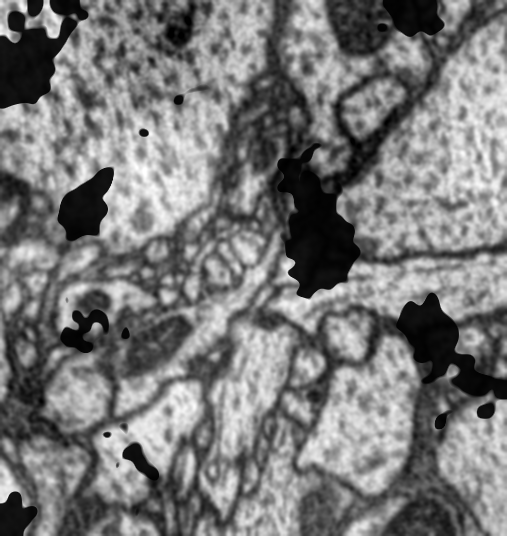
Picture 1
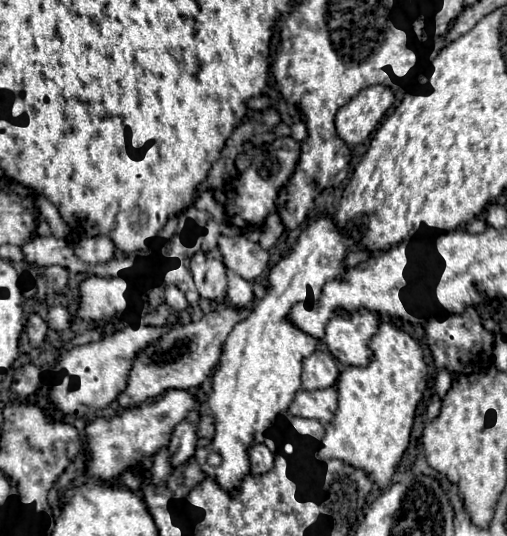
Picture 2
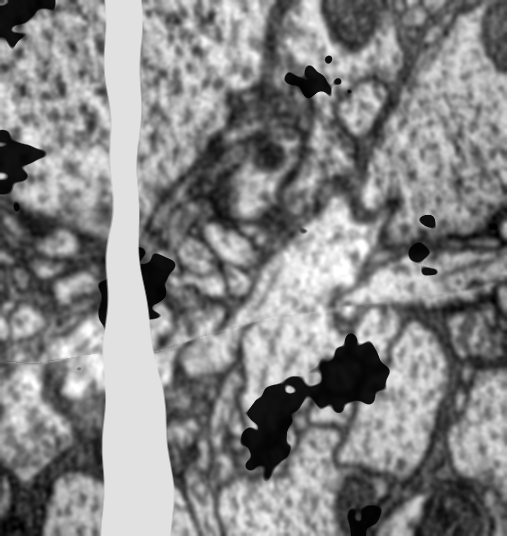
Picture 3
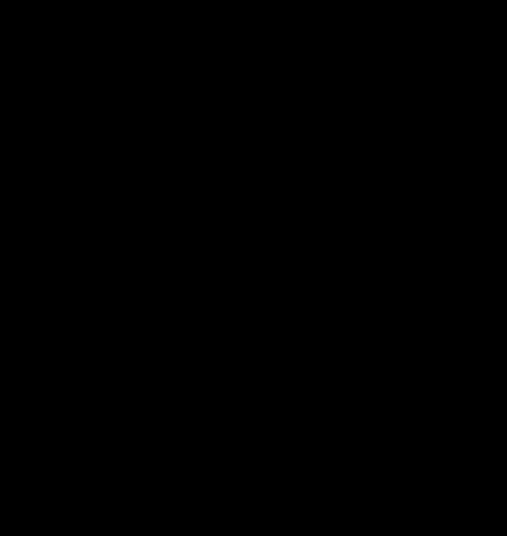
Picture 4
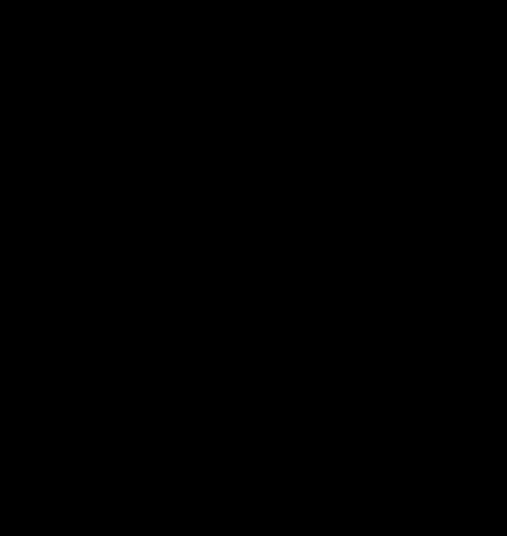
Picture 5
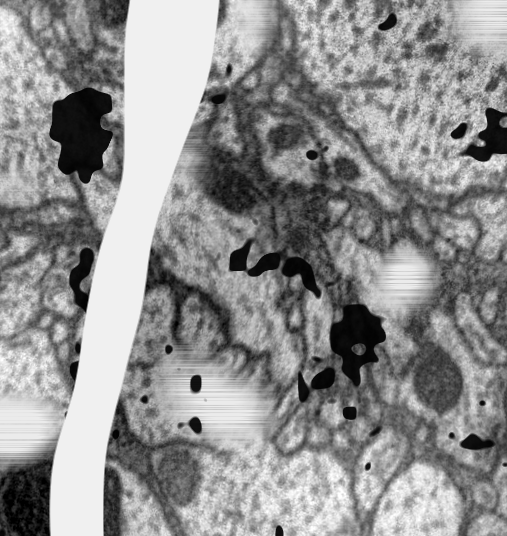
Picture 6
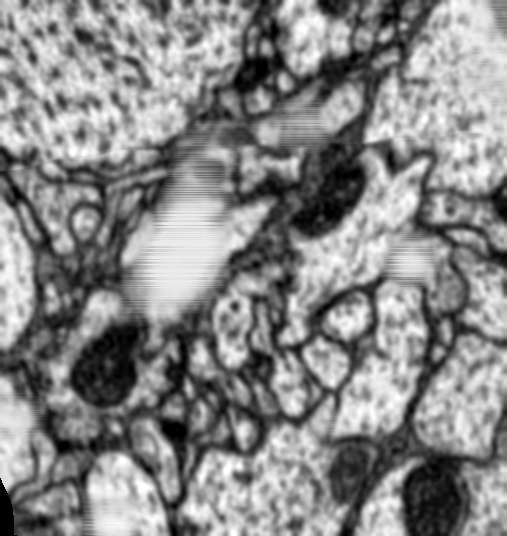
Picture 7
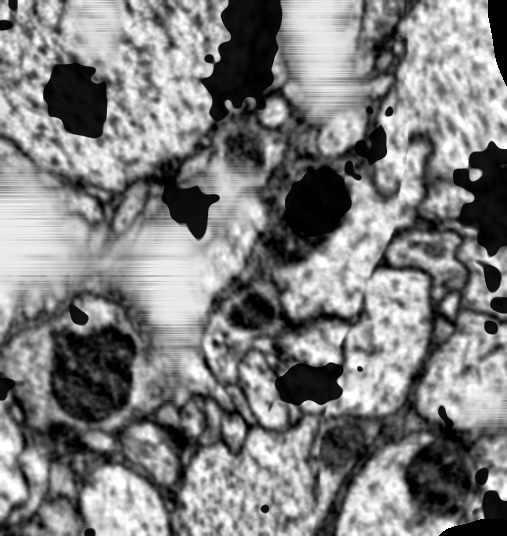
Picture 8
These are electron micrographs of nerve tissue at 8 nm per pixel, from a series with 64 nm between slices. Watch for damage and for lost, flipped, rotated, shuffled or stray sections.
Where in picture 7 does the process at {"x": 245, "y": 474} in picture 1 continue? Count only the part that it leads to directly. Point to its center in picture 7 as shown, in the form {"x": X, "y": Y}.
{"x": 246, "y": 436}

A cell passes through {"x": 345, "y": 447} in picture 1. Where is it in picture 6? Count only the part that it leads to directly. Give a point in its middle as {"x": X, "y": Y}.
{"x": 162, "y": 409}

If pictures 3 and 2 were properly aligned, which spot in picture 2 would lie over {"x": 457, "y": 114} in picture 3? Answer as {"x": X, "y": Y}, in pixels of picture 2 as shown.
{"x": 462, "y": 109}

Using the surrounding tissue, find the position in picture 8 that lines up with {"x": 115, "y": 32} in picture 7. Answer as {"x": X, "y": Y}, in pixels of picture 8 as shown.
{"x": 121, "y": 56}

